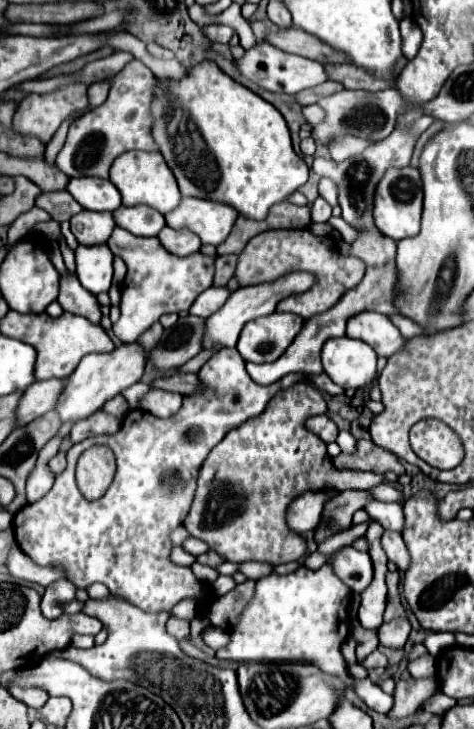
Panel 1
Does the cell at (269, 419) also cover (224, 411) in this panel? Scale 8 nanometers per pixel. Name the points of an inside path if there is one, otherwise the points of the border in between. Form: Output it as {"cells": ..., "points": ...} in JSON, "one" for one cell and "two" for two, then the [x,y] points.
{"cells":"two","points":[[223,439],[227,433],[240,427],[245,421],[250,421],[253,417],[258,417],[263,413],[269,401],[278,393]]}

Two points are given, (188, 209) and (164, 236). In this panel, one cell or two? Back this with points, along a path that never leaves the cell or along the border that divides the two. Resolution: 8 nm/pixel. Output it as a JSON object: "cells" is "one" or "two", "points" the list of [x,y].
{"cells":"two","points":[[166,226],[169,226],[171,227],[171,229],[176,230],[188,229],[189,231],[196,233],[199,236],[202,245]]}

